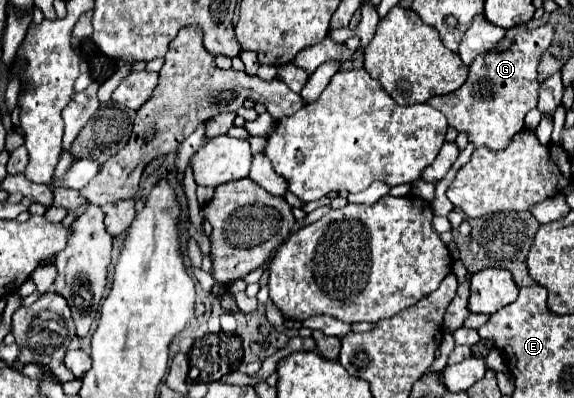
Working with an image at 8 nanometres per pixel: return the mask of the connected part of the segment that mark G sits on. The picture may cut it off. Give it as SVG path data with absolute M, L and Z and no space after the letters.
M551 24L537 26L533 30L515 26L505 32L505 38L485 54L479 54L471 68L467 82L445 96L435 96L429 104L443 112L449 126L457 132L467 132L469 142L475 148L487 146L491 150L503 150L511 138L523 130L523 118L537 106L539 80L537 66L541 54L551 46L555 28Z

